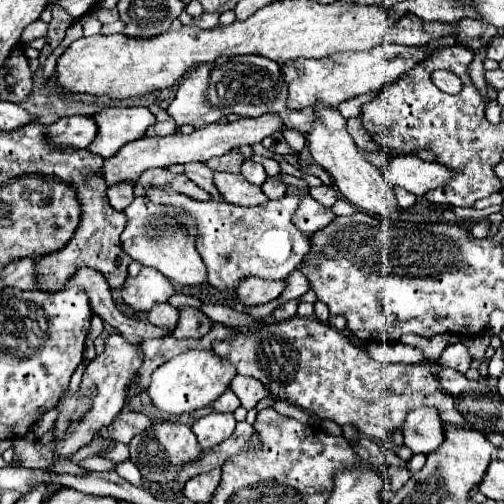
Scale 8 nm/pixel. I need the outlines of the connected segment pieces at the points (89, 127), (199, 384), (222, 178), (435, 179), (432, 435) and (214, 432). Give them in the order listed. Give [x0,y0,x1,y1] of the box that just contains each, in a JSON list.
[[46,117,96,149],[148,351,236,415],[214,173,268,207],[382,155,452,197],[402,407,442,455],[192,413,236,449]]

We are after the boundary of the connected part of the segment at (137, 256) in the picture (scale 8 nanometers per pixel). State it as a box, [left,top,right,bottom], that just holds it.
[122,197,208,287]

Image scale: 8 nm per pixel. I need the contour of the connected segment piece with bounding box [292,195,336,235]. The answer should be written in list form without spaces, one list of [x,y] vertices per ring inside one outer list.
[[[300,195],[300,205],[298,205],[298,209],[294,211],[292,221],[294,221],[294,225],[296,225],[298,229],[302,229],[302,233],[312,235],[314,231],[324,229],[334,217],[336,217],[336,215],[334,215],[328,207],[320,205],[320,203],[318,203],[316,199],[312,199],[310,195]]]

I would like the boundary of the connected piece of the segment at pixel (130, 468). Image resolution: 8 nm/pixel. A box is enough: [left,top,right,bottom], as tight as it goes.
[115,460,149,491]

